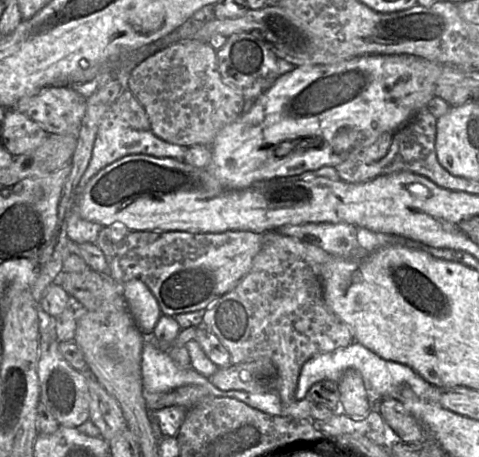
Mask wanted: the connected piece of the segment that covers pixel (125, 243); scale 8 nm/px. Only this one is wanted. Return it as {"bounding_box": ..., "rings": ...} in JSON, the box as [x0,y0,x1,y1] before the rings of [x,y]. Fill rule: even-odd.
{"bounding_box":[96,226,263,315],"rings":[[[123,226],[103,227],[96,244],[102,251],[111,279],[119,286],[133,279],[144,283],[155,297],[162,315],[203,311],[230,292],[248,273],[261,249],[263,233],[226,231],[132,231]]]}

